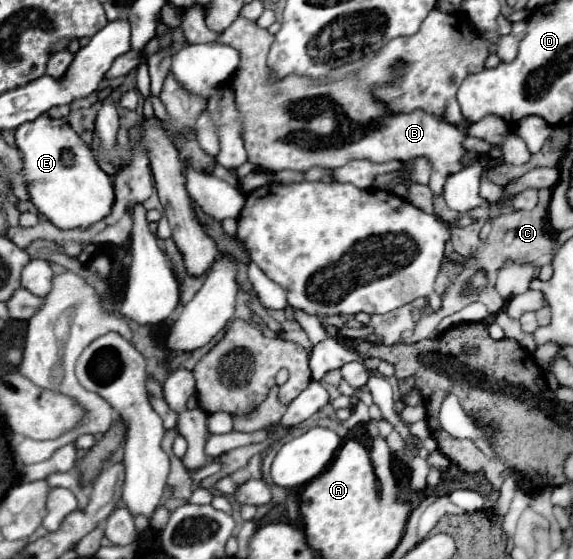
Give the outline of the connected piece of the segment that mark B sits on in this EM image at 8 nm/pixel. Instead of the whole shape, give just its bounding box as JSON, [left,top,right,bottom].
[219,17,469,195]

